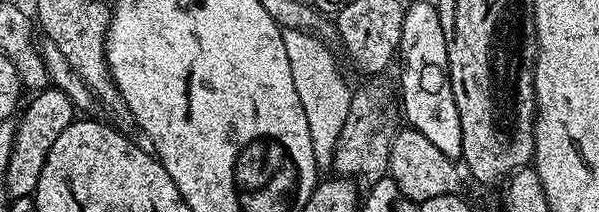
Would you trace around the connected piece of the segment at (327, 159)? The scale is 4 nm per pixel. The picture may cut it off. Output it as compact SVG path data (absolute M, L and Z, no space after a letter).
M293 28L283 29L285 54L289 58L289 70L293 70L293 87L297 89L297 98L301 98L301 107L305 110L305 118L309 122L309 138L313 138L313 158L320 169L330 169L335 163L337 140L341 138L341 128L345 126L345 118L349 118L349 102L352 85L347 85L345 77L339 73L339 64L330 52L328 45L313 32L302 32Z

